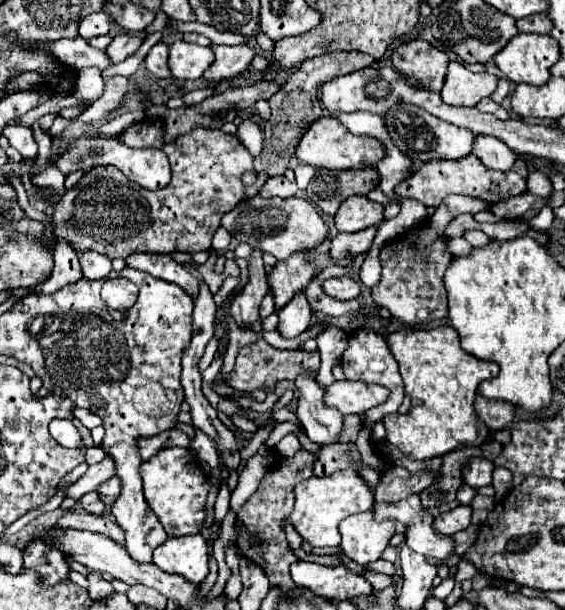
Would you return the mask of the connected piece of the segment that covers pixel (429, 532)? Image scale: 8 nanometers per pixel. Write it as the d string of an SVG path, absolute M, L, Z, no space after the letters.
M414 494L396 504L374 504L376 520L398 520L408 526L406 544L424 556L436 560L448 560L454 556L454 540L432 530L432 514L420 506L420 498Z

